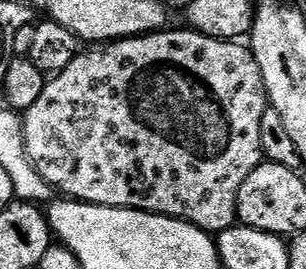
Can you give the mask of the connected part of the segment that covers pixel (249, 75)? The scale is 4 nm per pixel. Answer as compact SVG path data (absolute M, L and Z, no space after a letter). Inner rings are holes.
M173 28L171 31L161 31L158 33L148 33L145 37L128 37L124 41L114 41L111 43L101 44L99 47L92 47L89 51L82 51L74 59L74 63L70 63L70 67L66 67L66 71L55 74L51 79L45 80L42 96L34 102L34 107L23 110L22 118L24 124L24 151L30 163L34 167L34 171L38 173L52 186L57 194L63 195L65 198L82 201L86 205L105 205L106 207L114 207L115 209L137 209L143 213L157 213L163 217L173 217L179 221L188 221L192 225L197 225L209 235L218 235L222 231L226 231L231 225L237 224L236 204L238 203L238 191L242 187L242 183L246 183L250 171L254 171L265 160L262 151L262 115L270 108L268 103L268 93L264 89L262 83L262 71L258 71L258 63L254 59L251 48L247 44L237 43L236 41L222 41L219 37L208 37L204 33L197 33L191 28L184 29Z

